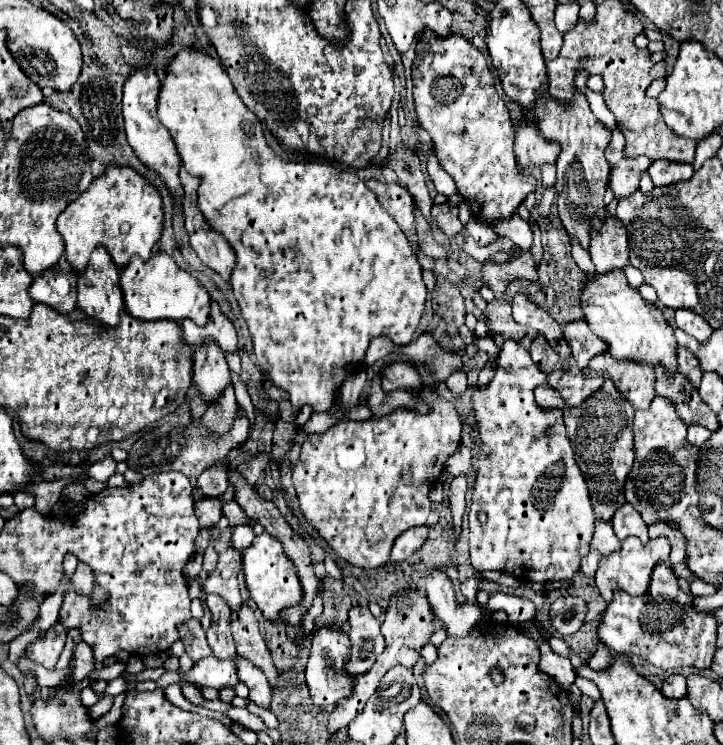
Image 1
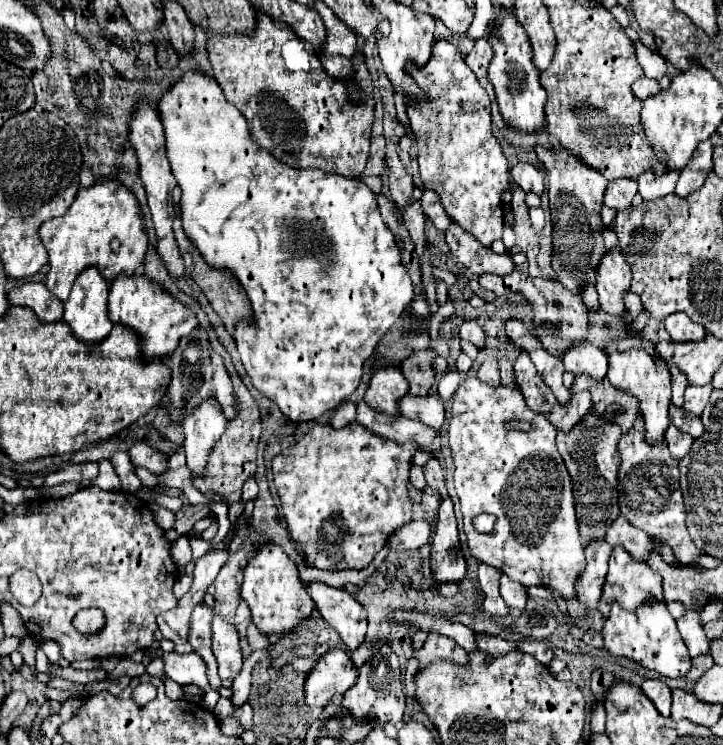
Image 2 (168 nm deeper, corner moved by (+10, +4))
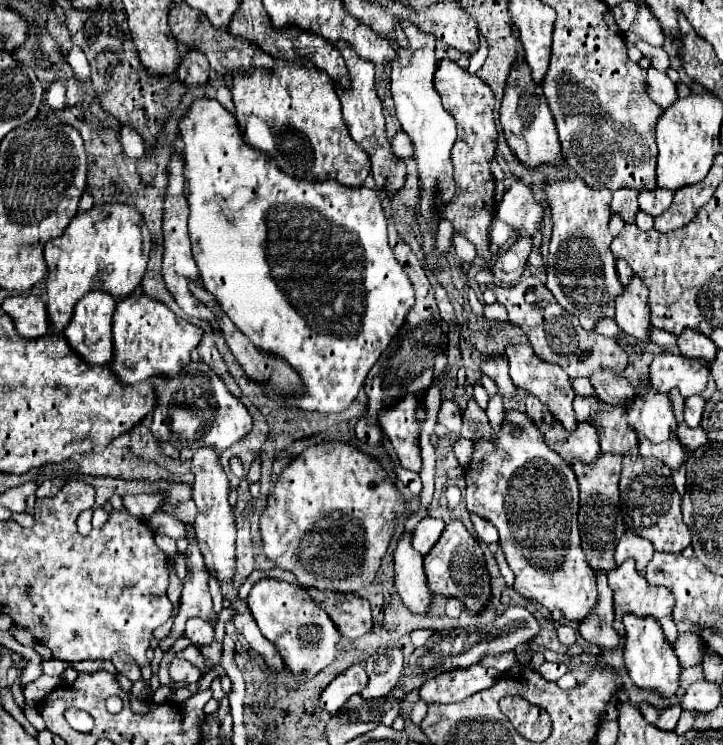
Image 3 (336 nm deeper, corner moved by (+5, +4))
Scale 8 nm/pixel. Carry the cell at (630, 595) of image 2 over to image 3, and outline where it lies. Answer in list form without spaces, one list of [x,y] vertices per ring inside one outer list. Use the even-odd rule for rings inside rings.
[[[625,560],[621,566],[613,568],[609,574],[609,588],[613,590],[613,598],[615,598],[615,630],[619,634],[625,634],[625,628],[623,628],[623,614],[625,612],[631,612],[635,616],[655,616],[657,620],[661,620],[663,616],[669,616],[673,612],[673,592],[669,592],[669,588],[665,586],[651,586],[643,574],[639,574],[635,570],[635,564],[633,560]]]

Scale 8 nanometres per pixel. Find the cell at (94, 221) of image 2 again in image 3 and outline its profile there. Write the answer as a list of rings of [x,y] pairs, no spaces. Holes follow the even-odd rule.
[[[99,204],[87,212],[79,212],[59,238],[45,242],[47,262],[47,310],[53,332],[61,332],[73,316],[73,306],[85,292],[103,290],[113,296],[129,296],[141,282],[151,238],[141,236],[143,216],[125,204]]]

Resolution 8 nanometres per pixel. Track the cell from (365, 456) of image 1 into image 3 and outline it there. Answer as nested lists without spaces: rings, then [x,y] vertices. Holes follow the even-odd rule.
[[[315,442],[281,470],[275,490],[267,498],[267,508],[261,516],[263,552],[275,560],[279,568],[293,572],[299,586],[307,588],[313,584],[321,590],[357,592],[375,578],[381,558],[395,534],[397,516],[405,512],[407,502],[403,494],[389,482],[389,474],[377,458],[355,450],[349,442]]]

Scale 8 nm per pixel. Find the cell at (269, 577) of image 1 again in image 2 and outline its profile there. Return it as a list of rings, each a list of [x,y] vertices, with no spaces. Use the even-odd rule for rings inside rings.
[[[262,544],[260,550],[248,560],[240,596],[252,612],[254,626],[266,636],[292,636],[300,622],[308,620],[314,612],[314,602],[298,576],[298,568],[276,544]]]

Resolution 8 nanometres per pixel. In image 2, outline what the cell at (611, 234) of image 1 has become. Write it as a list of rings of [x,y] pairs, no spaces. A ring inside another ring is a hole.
[[[618,248],[606,252],[596,274],[596,292],[600,296],[600,308],[612,316],[624,316],[624,294],[630,290],[632,270]]]

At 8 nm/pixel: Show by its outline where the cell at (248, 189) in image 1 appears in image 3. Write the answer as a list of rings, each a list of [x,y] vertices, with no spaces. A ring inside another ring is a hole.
[[[197,98],[191,108],[181,116],[179,120],[179,134],[185,144],[183,148],[183,160],[185,160],[185,178],[189,184],[189,236],[191,236],[191,246],[193,246],[193,258],[199,266],[199,274],[203,280],[203,286],[219,300],[221,308],[225,314],[241,328],[241,332],[249,334],[249,340],[257,344],[265,352],[273,352],[275,356],[285,358],[295,372],[303,380],[303,394],[295,394],[287,398],[289,408],[299,408],[303,412],[319,412],[319,414],[329,414],[329,412],[343,412],[349,408],[349,404],[357,398],[367,372],[373,368],[381,352],[387,348],[391,338],[397,334],[401,324],[405,322],[405,316],[409,308],[415,304],[413,296],[413,284],[409,276],[405,274],[405,268],[397,262],[393,248],[389,246],[387,240],[387,224],[385,224],[385,212],[381,208],[381,198],[377,196],[375,190],[359,186],[343,186],[337,180],[323,180],[323,182],[311,182],[303,178],[295,178],[291,174],[285,174],[279,170],[273,158],[267,158],[263,152],[247,146],[241,138],[241,130],[237,126],[235,116],[225,110],[215,98]]]

